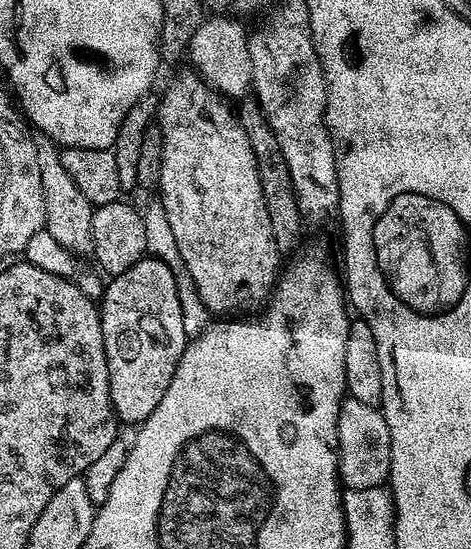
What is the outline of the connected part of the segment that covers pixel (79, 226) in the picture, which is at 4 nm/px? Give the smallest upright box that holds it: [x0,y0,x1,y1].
[34,136,95,256]

